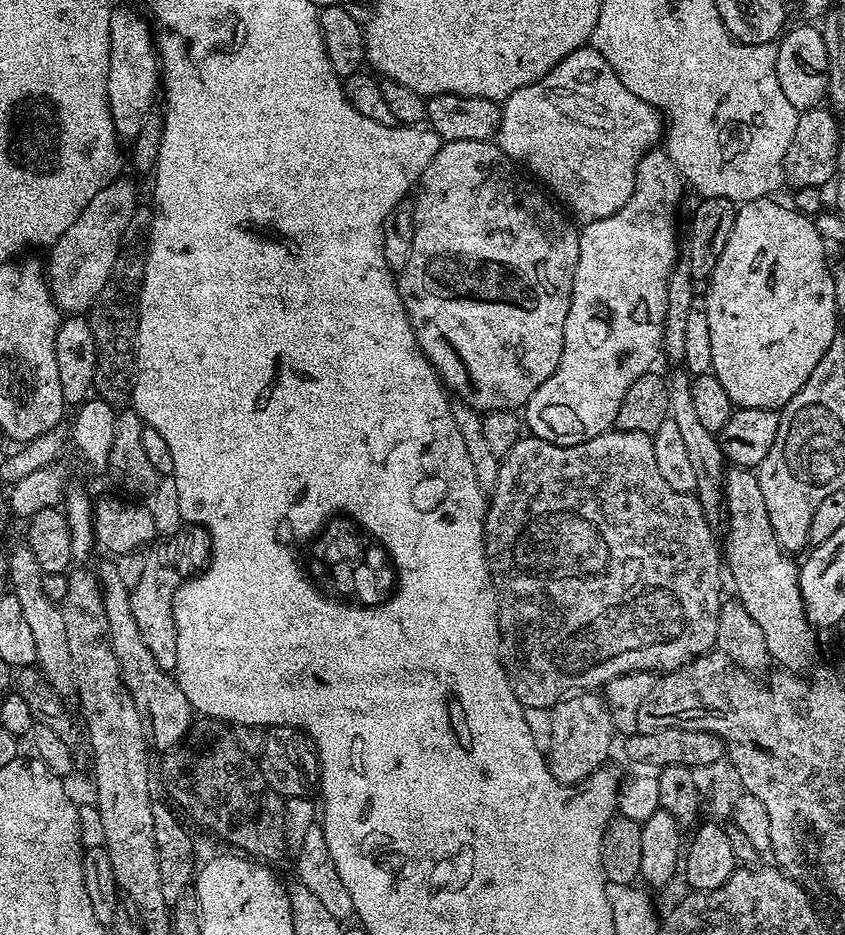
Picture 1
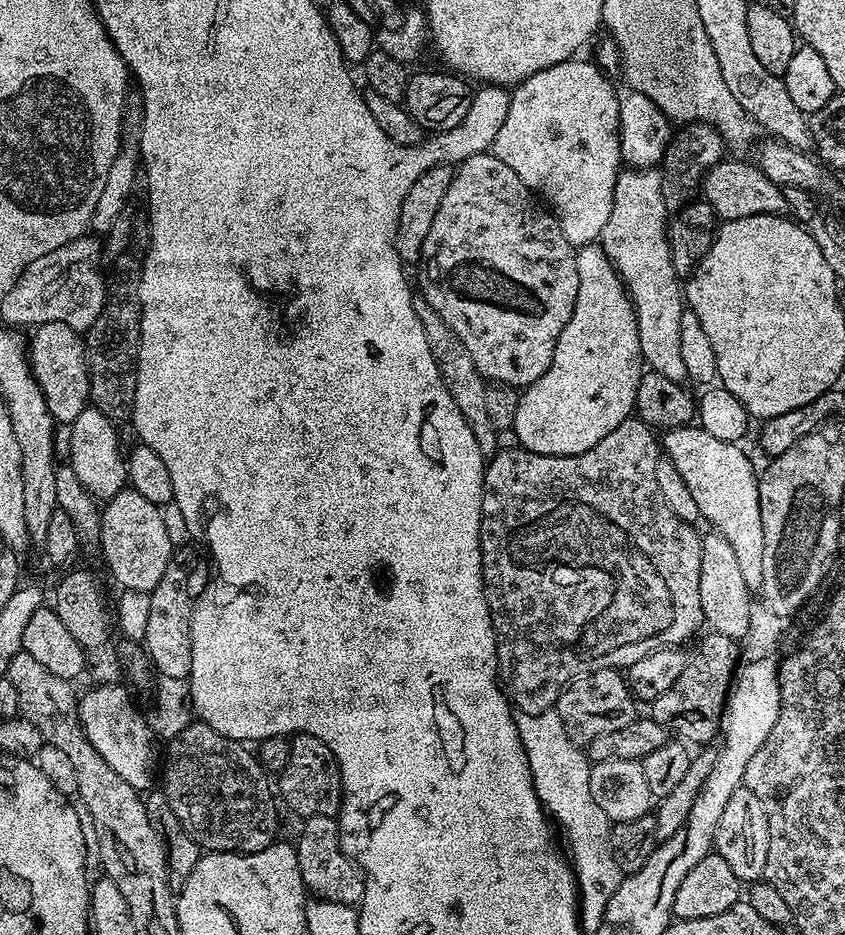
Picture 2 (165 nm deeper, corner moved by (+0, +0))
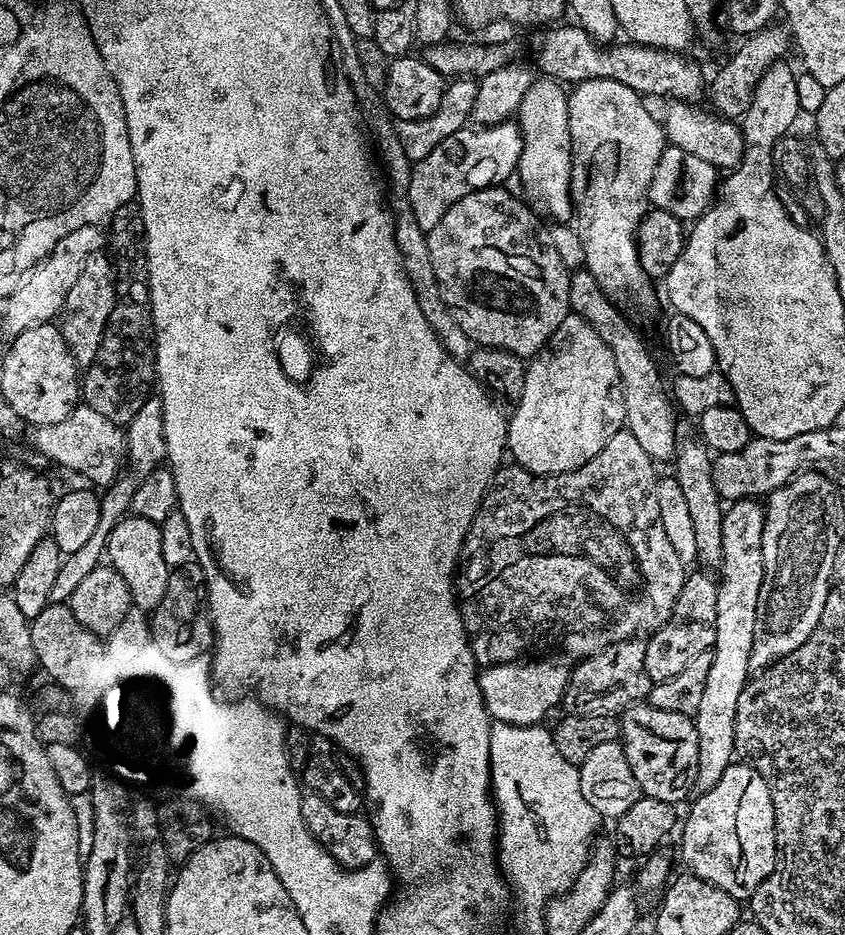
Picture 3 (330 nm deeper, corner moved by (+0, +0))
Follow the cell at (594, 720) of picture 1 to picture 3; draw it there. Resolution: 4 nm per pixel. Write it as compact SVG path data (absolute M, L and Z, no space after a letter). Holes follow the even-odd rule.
M639 639L623 640L609 648L603 648L595 656L587 657L583 661L584 669L580 677L575 677L571 688L565 693L565 703L569 704L571 711L578 716L616 716L628 711L634 704L647 701L654 681L648 676L646 670L646 648Z

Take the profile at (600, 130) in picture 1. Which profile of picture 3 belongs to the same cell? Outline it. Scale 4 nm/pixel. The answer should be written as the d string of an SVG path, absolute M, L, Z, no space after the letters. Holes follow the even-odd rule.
M538 78L526 92L526 98L522 98L518 123L524 135L524 149L518 169L518 180L520 176L525 190L528 191L527 199L545 217L553 216L556 220L571 221L574 216L571 186L574 151L573 124L571 110L568 109L569 97L563 83L551 78Z

